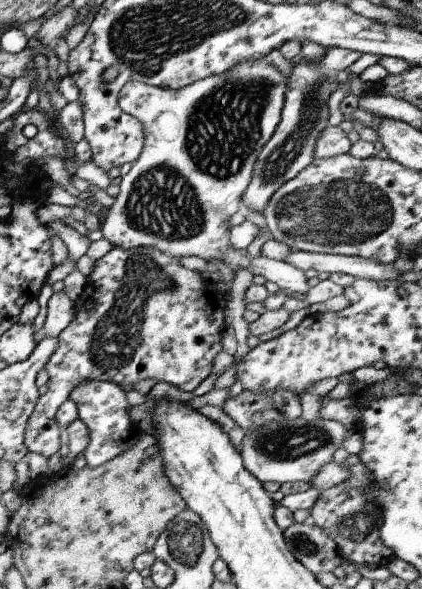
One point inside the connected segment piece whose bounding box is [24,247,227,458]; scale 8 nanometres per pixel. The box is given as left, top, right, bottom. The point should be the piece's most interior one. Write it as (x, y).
(141, 314)

